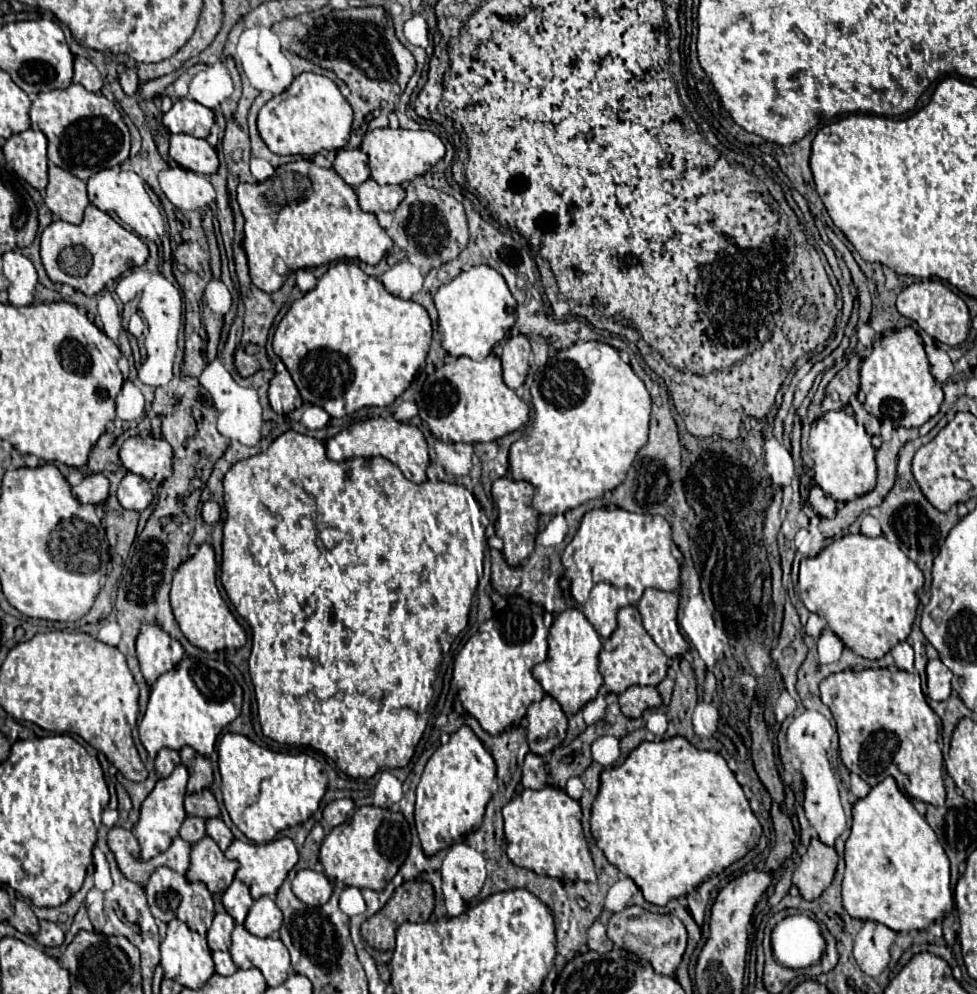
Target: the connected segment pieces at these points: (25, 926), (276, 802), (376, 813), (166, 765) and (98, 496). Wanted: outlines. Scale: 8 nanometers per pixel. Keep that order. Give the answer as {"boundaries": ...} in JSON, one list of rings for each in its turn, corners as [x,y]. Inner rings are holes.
{"boundaries":[[[[17,899],[13,907],[15,907],[15,913],[13,913],[13,917],[9,919],[9,923],[11,923],[19,933],[37,935],[37,933],[39,933],[39,919],[37,919],[35,913],[31,911],[31,907],[29,907],[23,899]]],[[[225,733],[217,753],[224,805],[237,829],[253,843],[269,843],[279,831],[307,821],[327,791],[327,777],[312,755],[271,751],[239,733]]],[[[365,805],[359,807],[349,821],[329,831],[321,845],[319,859],[325,867],[325,875],[331,881],[359,889],[367,887],[373,891],[381,891],[395,877],[403,861],[407,859],[409,845],[411,831],[403,813],[393,813],[391,809]]],[[[161,749],[157,759],[155,759],[155,769],[157,769],[157,777],[169,777],[171,771],[181,763],[179,759],[179,751],[173,751],[173,749]]],[[[91,473],[77,487],[73,487],[73,495],[81,503],[91,505],[103,505],[107,501],[107,493],[109,493],[109,481],[101,473]]]]}

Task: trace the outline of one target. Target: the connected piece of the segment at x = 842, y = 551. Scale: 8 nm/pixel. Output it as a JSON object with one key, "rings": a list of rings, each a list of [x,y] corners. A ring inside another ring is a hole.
{"rings":[[[849,533],[833,541],[817,557],[800,562],[797,587],[805,607],[825,617],[845,647],[865,659],[881,659],[909,637],[919,607],[918,591],[924,581],[921,569],[883,535],[871,539]]]}

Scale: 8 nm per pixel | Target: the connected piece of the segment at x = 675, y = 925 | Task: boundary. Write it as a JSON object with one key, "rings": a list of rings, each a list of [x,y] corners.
{"rings":[[[631,905],[621,913],[613,913],[607,923],[607,933],[617,947],[647,959],[653,965],[653,969],[661,975],[675,975],[687,945],[685,925],[675,915],[651,913],[639,905]]]}

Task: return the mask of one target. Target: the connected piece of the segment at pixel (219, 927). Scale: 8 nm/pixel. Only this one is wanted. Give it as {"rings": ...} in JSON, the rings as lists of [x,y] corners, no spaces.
{"rings":[[[217,913],[207,931],[207,944],[211,951],[227,951],[231,945],[231,931],[235,927],[235,921],[229,913]]]}

